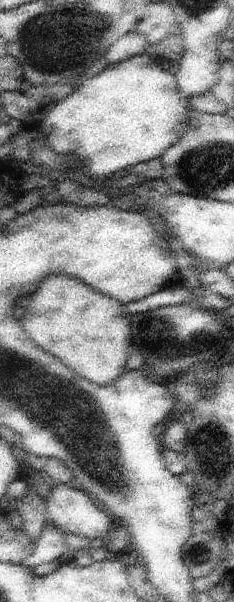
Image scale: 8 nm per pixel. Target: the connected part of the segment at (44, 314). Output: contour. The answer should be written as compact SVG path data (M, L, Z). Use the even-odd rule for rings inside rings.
M66 273L44 277L31 296L32 302L21 321L26 333L42 349L64 361L78 375L101 386L112 385L124 375L132 335L130 314L123 303Z

